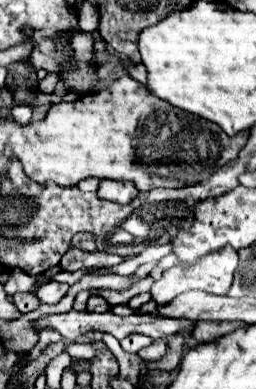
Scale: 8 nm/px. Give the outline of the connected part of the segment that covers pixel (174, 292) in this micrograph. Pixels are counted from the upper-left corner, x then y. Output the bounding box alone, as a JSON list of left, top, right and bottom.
[151,246,239,306]

